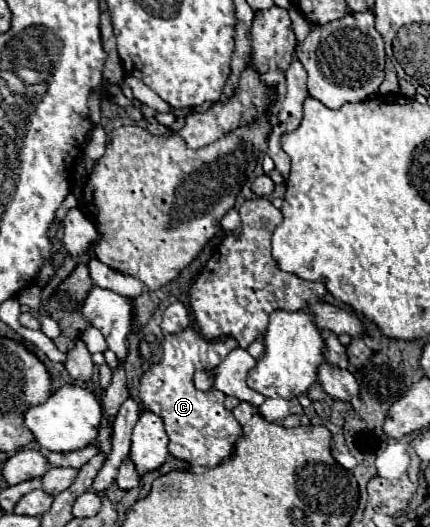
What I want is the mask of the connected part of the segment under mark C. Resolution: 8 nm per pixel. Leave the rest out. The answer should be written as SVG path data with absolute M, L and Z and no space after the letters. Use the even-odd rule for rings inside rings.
M187 327L181 333L165 335L163 341L163 357L157 365L143 375L139 385L139 397L145 409L157 413L169 437L169 453L189 465L205 465L215 467L219 461L231 455L237 437L241 435L241 427L235 421L233 413L223 407L225 395L219 391L197 391L193 387L195 369L211 369L217 367L233 349L239 347L237 339L221 337L221 339L205 339L197 329Z

